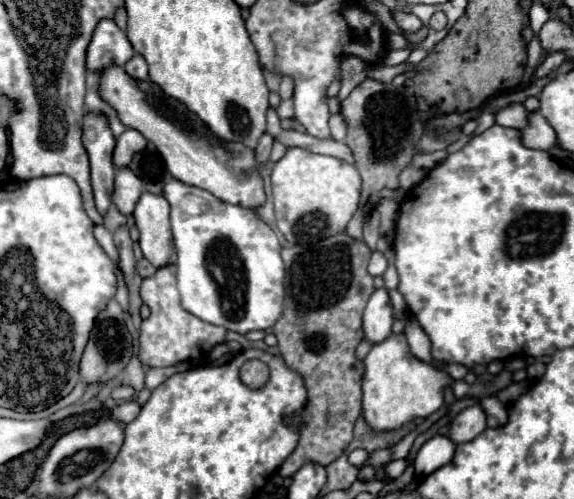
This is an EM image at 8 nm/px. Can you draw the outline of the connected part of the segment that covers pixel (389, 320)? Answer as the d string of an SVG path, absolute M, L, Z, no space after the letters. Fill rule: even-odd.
M377 288L371 294L363 312L365 338L377 344L391 334L391 326L393 326L393 306L389 300L389 292L387 288Z

